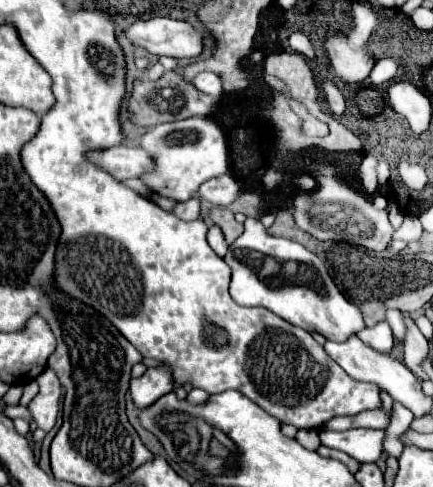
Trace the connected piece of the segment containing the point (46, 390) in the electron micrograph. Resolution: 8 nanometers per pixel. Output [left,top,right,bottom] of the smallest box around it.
[29,370,61,432]

